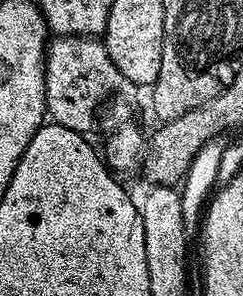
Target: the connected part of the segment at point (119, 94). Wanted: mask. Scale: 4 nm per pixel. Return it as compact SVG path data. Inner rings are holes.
M55 37L47 46L47 71L45 73L45 99L47 100L46 116L61 127L69 127L69 131L77 131L91 135L95 129L95 116L103 109L106 101L111 101L107 109L107 121L111 127L124 124L123 116L127 113L127 96L133 92L133 86L109 59L109 51L102 40L93 37Z

